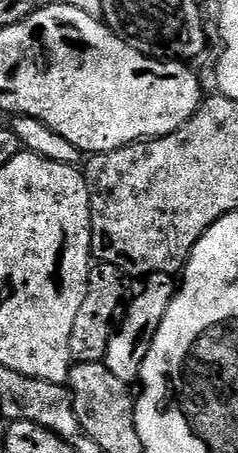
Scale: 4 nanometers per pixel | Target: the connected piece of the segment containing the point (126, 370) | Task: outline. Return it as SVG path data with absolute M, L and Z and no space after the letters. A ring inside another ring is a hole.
M166 273L147 276L143 283L144 288L133 297L132 304L130 299L122 318L115 324L110 345L106 345L106 357L102 360L106 369L110 369L114 377L118 377L118 381L129 385L140 382L146 353L150 353L150 345L158 333L158 325L162 325L162 317L166 317L166 309L170 309L170 301L175 297L178 286L177 280Z

